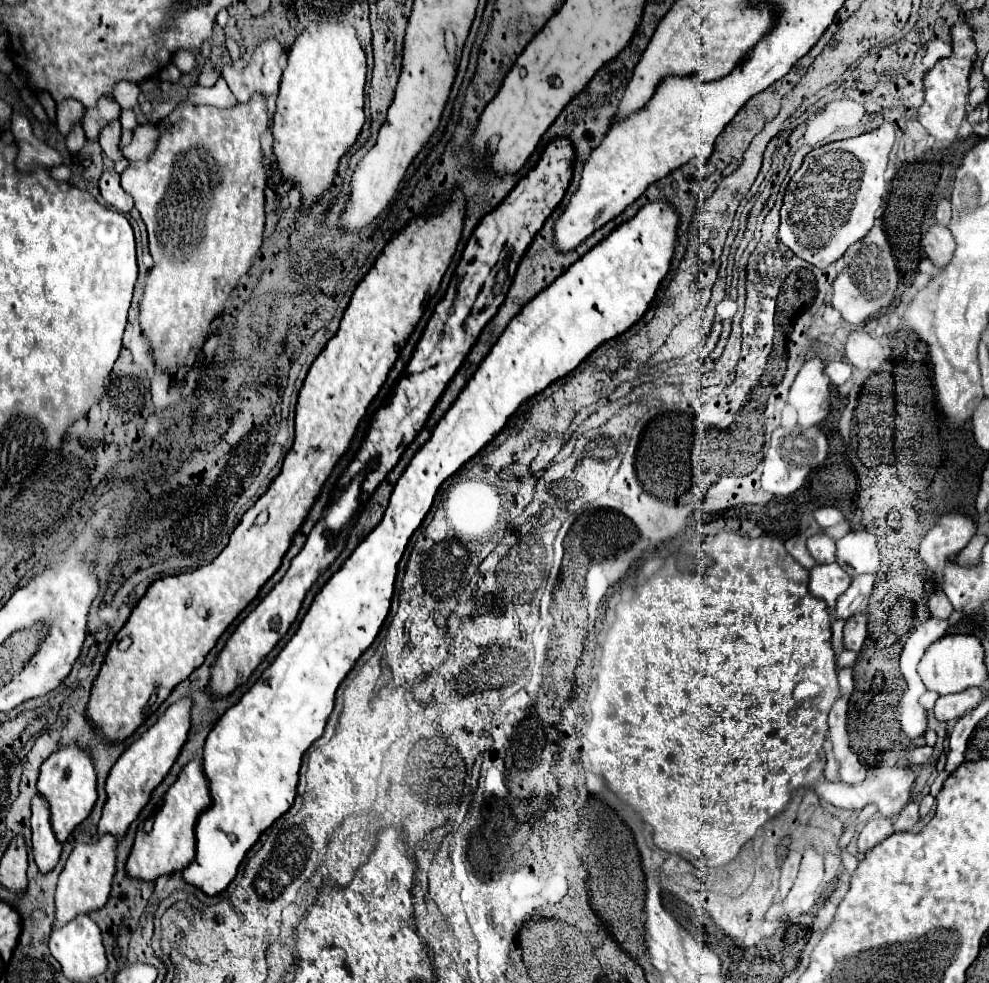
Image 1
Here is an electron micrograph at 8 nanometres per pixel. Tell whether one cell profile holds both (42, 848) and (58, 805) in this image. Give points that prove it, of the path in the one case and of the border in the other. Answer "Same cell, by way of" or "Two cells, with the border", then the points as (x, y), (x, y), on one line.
Two cells, with the border (35, 793), (39, 794), (47, 802), (53, 833), (55, 834), (55, 837), (59, 840), (59, 843), (62, 844)

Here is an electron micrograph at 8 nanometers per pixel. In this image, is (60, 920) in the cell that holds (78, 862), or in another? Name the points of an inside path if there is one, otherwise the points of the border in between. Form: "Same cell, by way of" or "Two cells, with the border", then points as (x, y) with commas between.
Same cell, by way of (66, 912)

